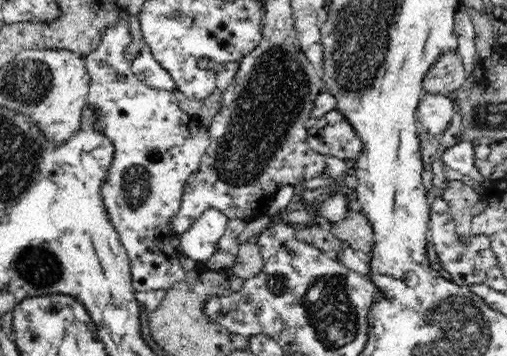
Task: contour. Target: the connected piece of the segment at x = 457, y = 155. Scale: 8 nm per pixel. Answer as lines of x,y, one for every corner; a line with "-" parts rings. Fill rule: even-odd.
461,141
449,147
443,154
442,159
451,170
461,172
463,176
475,180
475,182
488,182
489,177
483,175
478,169
476,162
476,147
473,142

